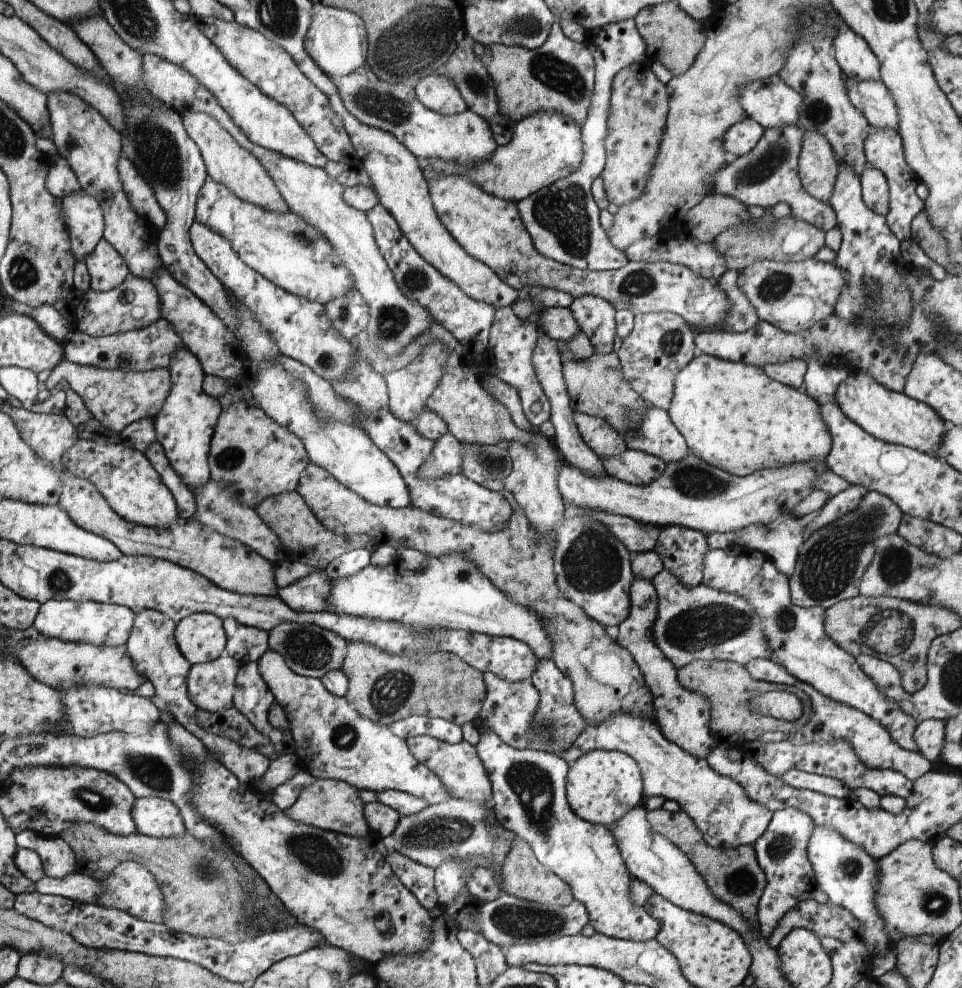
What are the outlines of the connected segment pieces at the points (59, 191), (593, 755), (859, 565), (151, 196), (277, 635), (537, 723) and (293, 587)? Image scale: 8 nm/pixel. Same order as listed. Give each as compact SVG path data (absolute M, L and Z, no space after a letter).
M58 154L49 155L49 168L48 179L46 180L46 188L54 197L58 199L64 198L78 192L80 184L78 184L77 174L70 168L69 162L61 158Z
M603 749L588 752L569 768L565 789L568 804L581 820L605 827L616 824L622 816L640 806L638 802L642 794L642 776L638 766L637 762L624 752Z
M868 491L856 510L848 512L846 516L838 518L836 522L816 530L814 534L808 535L805 542L800 546L796 568L790 578L790 596L794 605L798 607L821 607L826 610L838 602L849 600L859 596L859 585L866 566L874 558L874 540L886 534L897 533L904 514L896 506L894 500L880 492Z
M122 156L119 170L126 193L129 194L134 208L142 216L146 216L161 231L162 228L165 228L169 218L157 200L157 192L153 186L138 172L137 165L130 158Z
M278 624L269 633L269 648L281 653L288 666L298 675L321 679L331 671L342 669L348 655L348 642L336 632L330 632L314 624Z
M553 659L541 660L537 672L531 678L541 701L529 733L529 749L562 755L577 742L578 736L586 730L587 722L574 706L573 682L557 668Z
M324 571L312 572L278 591L277 597L295 612L328 611L333 584Z

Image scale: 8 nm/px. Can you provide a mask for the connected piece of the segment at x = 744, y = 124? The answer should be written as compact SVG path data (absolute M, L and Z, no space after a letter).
M747 117L729 129L725 136L725 150L732 158L744 156L757 147L764 135L765 129Z

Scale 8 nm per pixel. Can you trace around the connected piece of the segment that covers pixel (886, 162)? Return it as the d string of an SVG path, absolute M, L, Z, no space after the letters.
M871 128L864 140L864 154L867 164L880 170L887 180L889 187L889 210L885 217L894 237L902 242L911 239L911 223L923 212L924 202L918 198L915 189L919 185L918 174L908 166L903 152L900 134L892 128Z

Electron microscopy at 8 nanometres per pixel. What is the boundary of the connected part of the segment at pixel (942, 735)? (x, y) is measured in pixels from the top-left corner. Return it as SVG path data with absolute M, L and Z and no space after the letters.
M939 719L924 720L918 723L914 732L914 743L918 753L934 764L940 757L946 742L946 721Z

